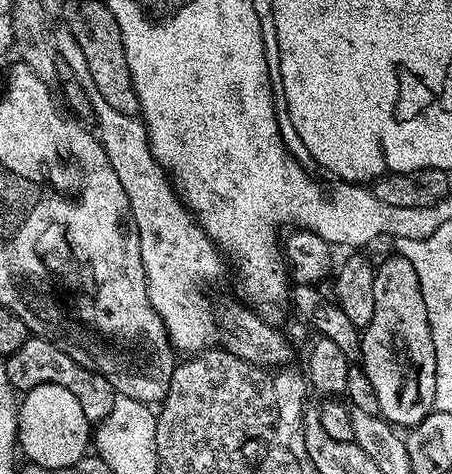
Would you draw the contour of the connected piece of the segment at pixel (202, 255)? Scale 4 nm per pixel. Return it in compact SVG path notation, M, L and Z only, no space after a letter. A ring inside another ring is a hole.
M66 23L58 25L51 34L56 55L62 65L70 68L71 74L84 88L90 106L95 109L93 122L99 125L99 143L105 148L105 156L109 156L113 172L117 172L117 180L121 180L121 188L125 188L125 196L129 196L131 221L135 223L139 237L149 300L157 316L161 316L167 341L172 347L183 356L198 354L212 345L217 334L216 311L211 311L210 304L199 290L213 285L222 276L225 259L215 241L201 229L194 214L184 206L168 171L153 156L151 145L147 143L146 126L138 117L113 112L113 108L105 104L77 40Z

